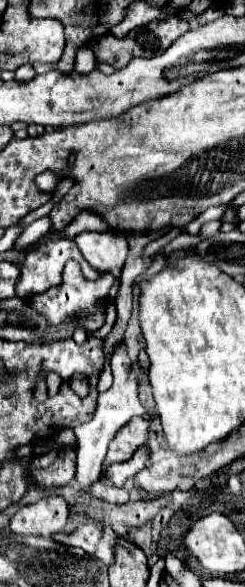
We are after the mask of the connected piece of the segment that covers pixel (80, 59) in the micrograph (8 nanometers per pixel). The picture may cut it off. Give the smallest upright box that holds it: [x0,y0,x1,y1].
[75,45,97,73]

